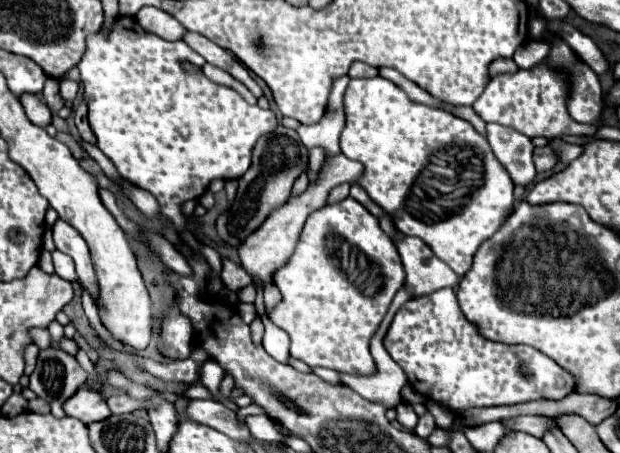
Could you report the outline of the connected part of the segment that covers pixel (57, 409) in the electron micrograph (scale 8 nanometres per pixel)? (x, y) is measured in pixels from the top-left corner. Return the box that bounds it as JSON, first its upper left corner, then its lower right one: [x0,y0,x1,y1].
[29,346,89,418]

